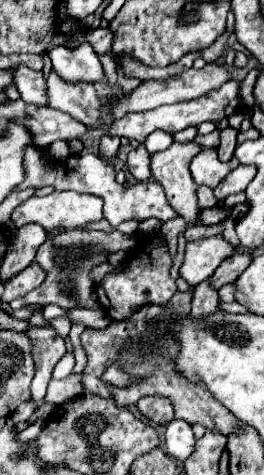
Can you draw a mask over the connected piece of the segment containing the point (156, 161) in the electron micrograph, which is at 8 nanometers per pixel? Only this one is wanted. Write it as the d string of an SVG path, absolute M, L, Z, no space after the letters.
M172 142L170 148L150 156L152 178L162 184L170 206L176 212L180 212L180 216L188 224L194 224L200 212L198 202L196 202L198 186L192 180L188 166L190 166L190 160L202 150L204 148L196 142L186 142L186 144Z

